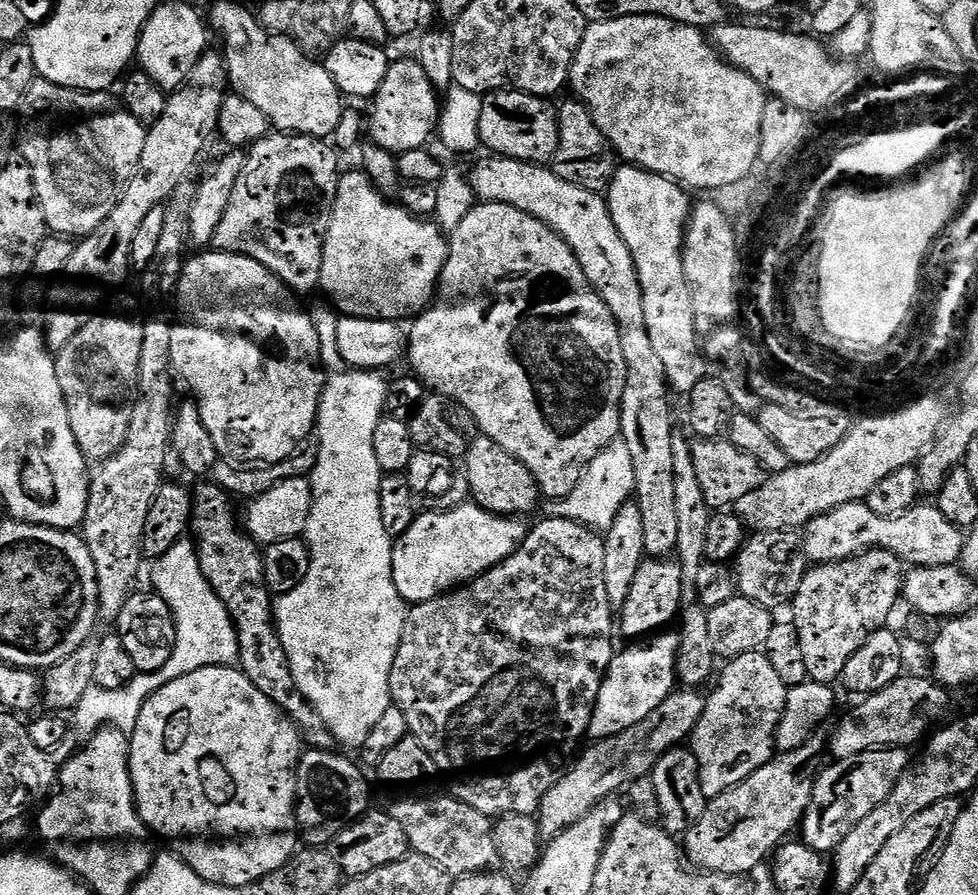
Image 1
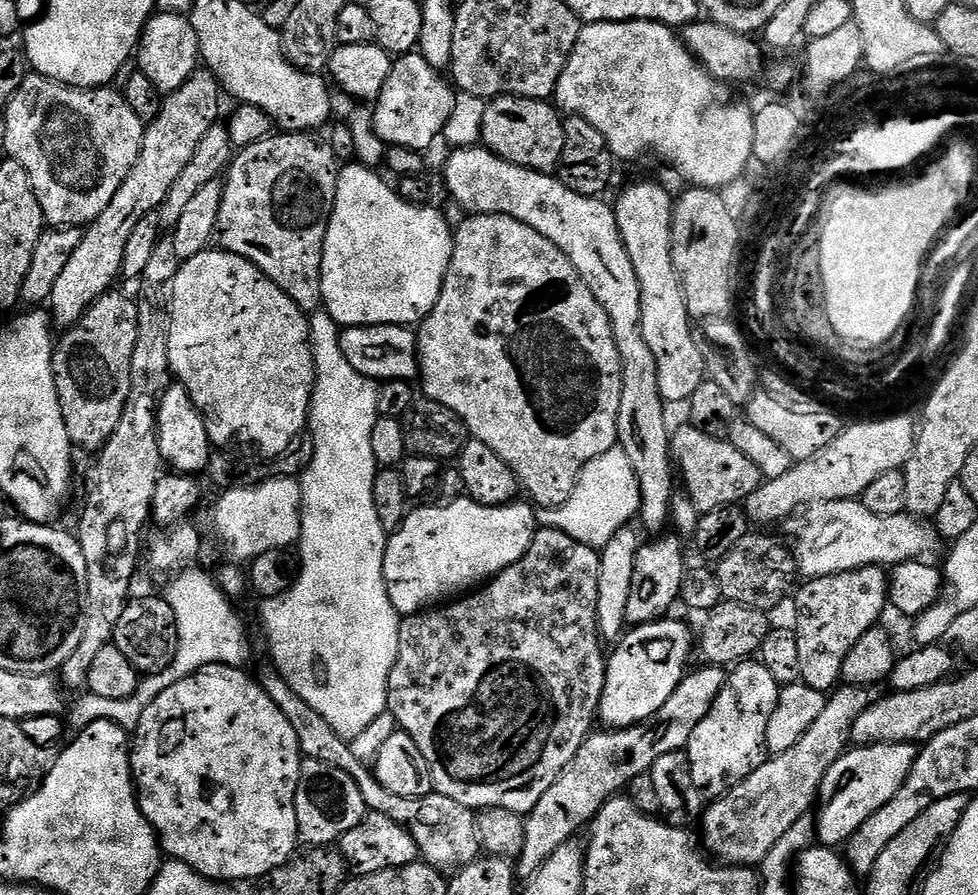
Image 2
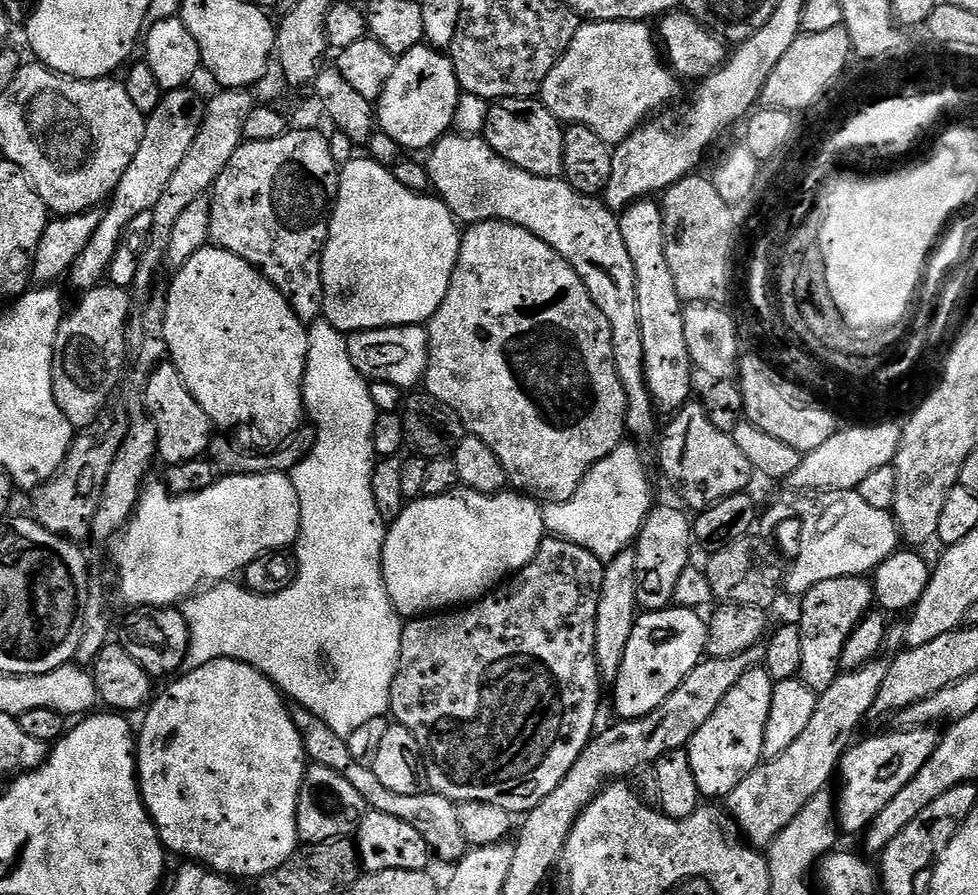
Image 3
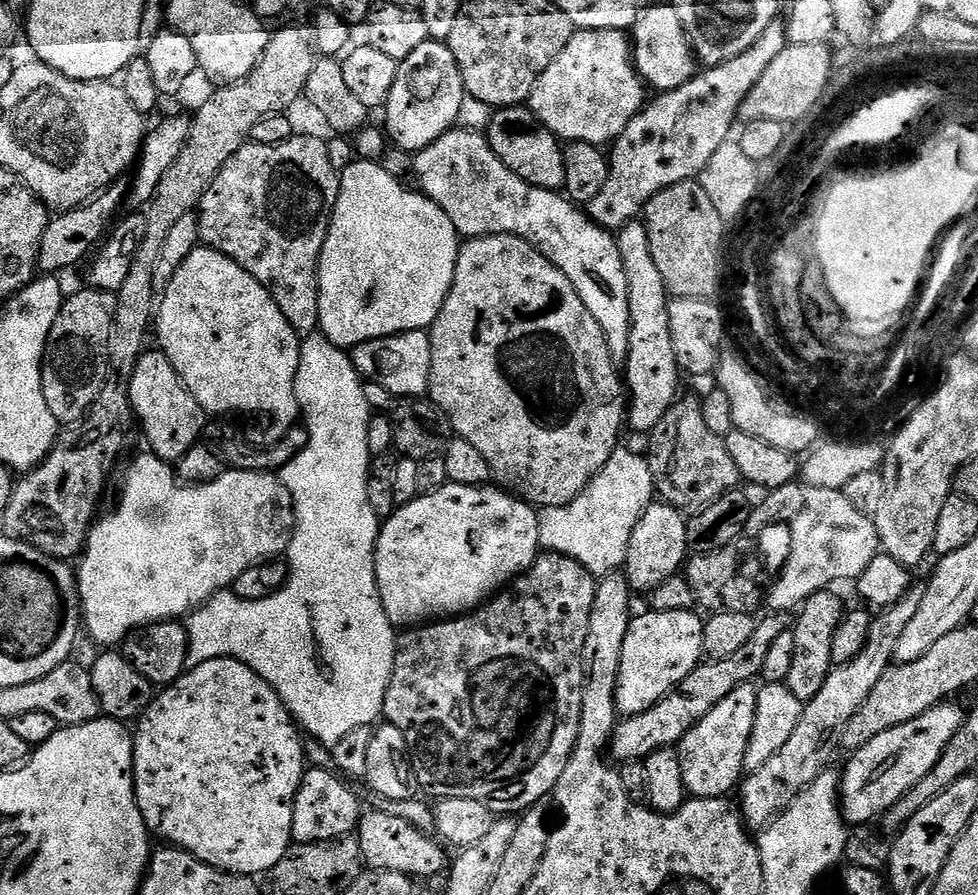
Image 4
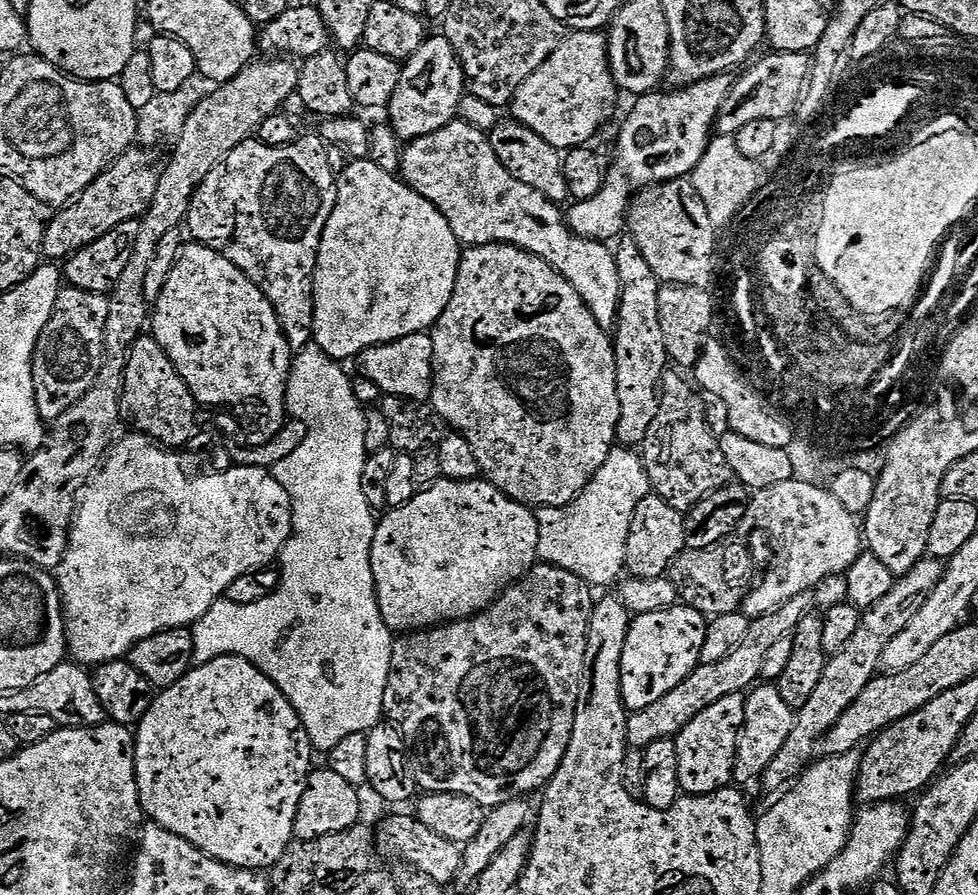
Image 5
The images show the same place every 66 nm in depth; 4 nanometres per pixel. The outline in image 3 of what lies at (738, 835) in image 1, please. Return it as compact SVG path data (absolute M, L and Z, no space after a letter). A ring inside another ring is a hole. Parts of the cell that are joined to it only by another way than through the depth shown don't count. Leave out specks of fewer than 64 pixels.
M877 658L853 672L840 672L834 683L826 691L817 695L814 714L811 715L806 730L802 730L802 734L798 734L796 741L787 750L782 750L782 754L778 754L773 760L764 760L753 772L746 774L746 778L742 778L742 782L738 782L738 786L734 786L734 790L726 798L728 812L732 815L733 822L740 827L741 834L745 836L743 839L749 845L760 850L767 849L772 839L788 826L819 792L823 792L829 787L827 784L831 780L833 783L840 767L840 757L848 751L853 743L852 735L855 734L856 727L865 717L869 717L878 696L878 689L886 678L887 669L888 660Z

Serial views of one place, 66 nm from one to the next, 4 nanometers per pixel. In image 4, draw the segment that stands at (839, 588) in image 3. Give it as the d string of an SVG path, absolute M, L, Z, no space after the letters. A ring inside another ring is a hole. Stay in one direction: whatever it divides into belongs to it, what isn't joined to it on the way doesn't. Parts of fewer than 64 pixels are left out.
M832 590L815 592L799 609L794 627L791 629L794 654L786 683L794 698L798 698L801 702L807 702L810 698L814 698L814 694L818 694L818 690L822 690L822 682L826 682L829 672L834 667L830 646L834 642L834 630L838 630L846 611L846 605L834 593Z

